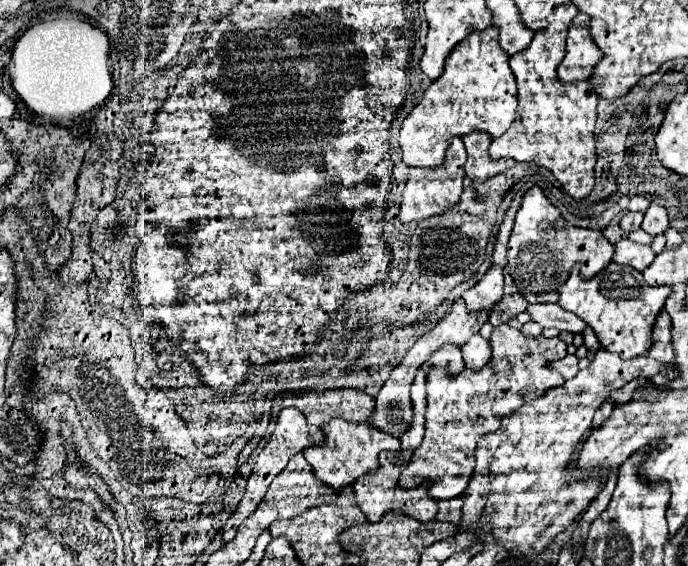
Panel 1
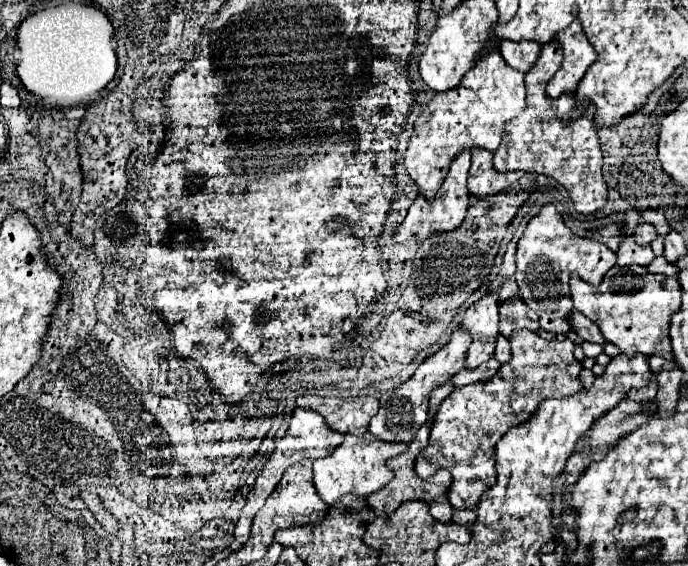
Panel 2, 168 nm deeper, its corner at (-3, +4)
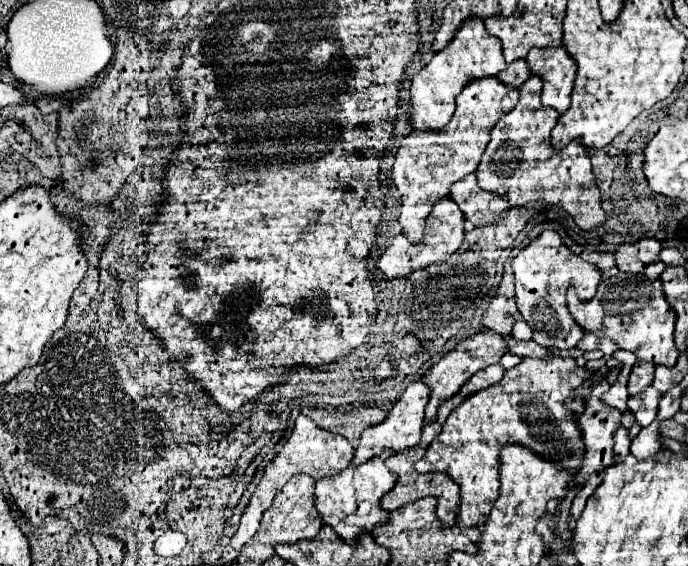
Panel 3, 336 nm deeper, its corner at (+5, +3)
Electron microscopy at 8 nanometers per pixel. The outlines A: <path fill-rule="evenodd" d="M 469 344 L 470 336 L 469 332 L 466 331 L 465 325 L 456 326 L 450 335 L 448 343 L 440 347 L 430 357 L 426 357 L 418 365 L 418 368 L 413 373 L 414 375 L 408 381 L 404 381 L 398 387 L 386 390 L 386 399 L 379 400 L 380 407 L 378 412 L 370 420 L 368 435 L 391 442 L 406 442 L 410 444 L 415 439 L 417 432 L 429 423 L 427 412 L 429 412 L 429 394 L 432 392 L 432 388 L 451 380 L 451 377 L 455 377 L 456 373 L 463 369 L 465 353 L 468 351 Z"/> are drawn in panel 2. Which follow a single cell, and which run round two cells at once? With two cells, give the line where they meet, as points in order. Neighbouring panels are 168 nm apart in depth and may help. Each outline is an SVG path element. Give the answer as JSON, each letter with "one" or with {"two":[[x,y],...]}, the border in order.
{"A":"one"}

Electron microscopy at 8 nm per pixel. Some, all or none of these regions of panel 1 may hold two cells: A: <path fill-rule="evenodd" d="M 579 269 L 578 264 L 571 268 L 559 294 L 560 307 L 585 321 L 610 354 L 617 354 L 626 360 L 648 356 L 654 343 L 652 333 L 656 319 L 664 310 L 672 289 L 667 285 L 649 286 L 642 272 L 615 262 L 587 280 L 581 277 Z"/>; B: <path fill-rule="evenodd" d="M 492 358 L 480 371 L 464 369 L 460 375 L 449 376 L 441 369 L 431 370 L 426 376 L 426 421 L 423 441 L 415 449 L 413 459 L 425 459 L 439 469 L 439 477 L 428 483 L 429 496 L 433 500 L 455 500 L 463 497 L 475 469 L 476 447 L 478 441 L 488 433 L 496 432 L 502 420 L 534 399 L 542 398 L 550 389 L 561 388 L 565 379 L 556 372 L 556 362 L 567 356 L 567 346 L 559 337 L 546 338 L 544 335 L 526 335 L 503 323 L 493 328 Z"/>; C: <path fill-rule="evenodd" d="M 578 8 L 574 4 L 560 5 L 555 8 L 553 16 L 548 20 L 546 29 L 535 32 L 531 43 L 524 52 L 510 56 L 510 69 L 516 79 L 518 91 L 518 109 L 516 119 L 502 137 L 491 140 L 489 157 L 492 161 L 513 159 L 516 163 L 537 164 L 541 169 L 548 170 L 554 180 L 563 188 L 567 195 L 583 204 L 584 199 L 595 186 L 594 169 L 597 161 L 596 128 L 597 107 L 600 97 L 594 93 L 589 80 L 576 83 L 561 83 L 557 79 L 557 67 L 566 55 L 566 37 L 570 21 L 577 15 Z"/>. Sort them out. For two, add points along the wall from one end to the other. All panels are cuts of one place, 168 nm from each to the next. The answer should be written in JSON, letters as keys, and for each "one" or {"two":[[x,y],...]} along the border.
{"A":"one","B":"one","C":"one"}

